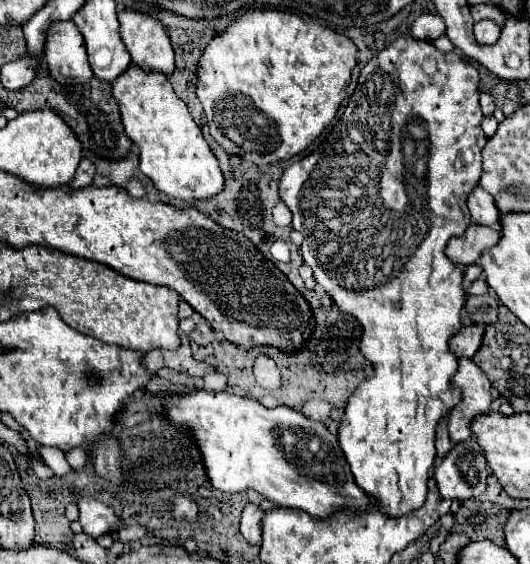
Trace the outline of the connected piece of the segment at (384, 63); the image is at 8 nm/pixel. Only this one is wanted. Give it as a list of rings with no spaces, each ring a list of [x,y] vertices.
[[[410,35],[400,37],[392,45],[382,49],[376,57],[372,57],[362,67],[360,77],[358,77],[358,85],[356,85],[354,93],[350,95],[348,105],[346,105],[340,121],[330,129],[328,137],[308,157],[286,167],[282,171],[282,177],[278,183],[278,195],[286,203],[286,207],[292,211],[292,227],[304,235],[300,251],[302,251],[306,265],[312,267],[314,279],[324,287],[324,291],[334,299],[334,303],[342,311],[354,315],[364,327],[364,335],[360,339],[360,351],[372,363],[374,375],[368,377],[366,381],[362,381],[360,387],[348,399],[348,407],[346,407],[344,419],[340,423],[338,441],[340,441],[340,447],[346,455],[346,461],[350,465],[350,471],[352,471],[358,487],[368,497],[374,499],[376,507],[382,513],[386,513],[390,517],[402,517],[410,511],[416,511],[426,501],[426,483],[430,477],[430,467],[434,465],[434,457],[436,457],[436,447],[434,447],[436,425],[438,425],[440,417],[446,415],[448,409],[460,401],[458,387],[452,387],[452,383],[450,383],[452,373],[456,371],[458,363],[456,363],[456,357],[452,355],[452,351],[448,349],[448,341],[462,327],[460,311],[462,311],[462,301],[464,301],[464,293],[462,293],[464,271],[462,271],[462,267],[454,265],[446,257],[444,249],[446,249],[450,237],[462,235],[466,231],[466,227],[470,225],[470,213],[464,207],[466,195],[474,189],[474,185],[478,185],[478,179],[482,173],[480,153],[482,153],[482,147],[486,145],[486,135],[480,129],[482,111],[480,111],[480,103],[478,103],[478,93],[480,93],[478,71],[472,65],[464,63],[456,53],[440,53],[430,41],[416,41]]]

